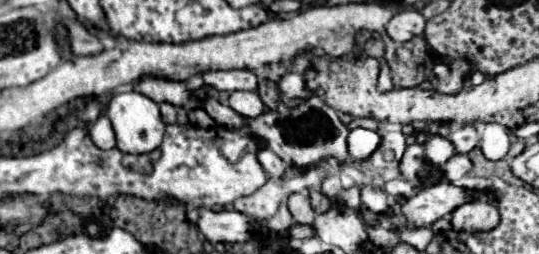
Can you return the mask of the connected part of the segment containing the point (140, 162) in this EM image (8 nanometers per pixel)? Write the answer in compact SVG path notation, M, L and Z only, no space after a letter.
M125 155L123 157L123 165L127 165L127 169L133 169L133 171L151 173L149 155Z

